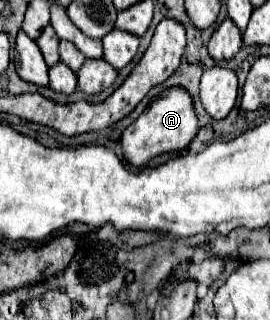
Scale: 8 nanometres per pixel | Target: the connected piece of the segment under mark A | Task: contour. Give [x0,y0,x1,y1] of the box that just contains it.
[120,88,198,166]

